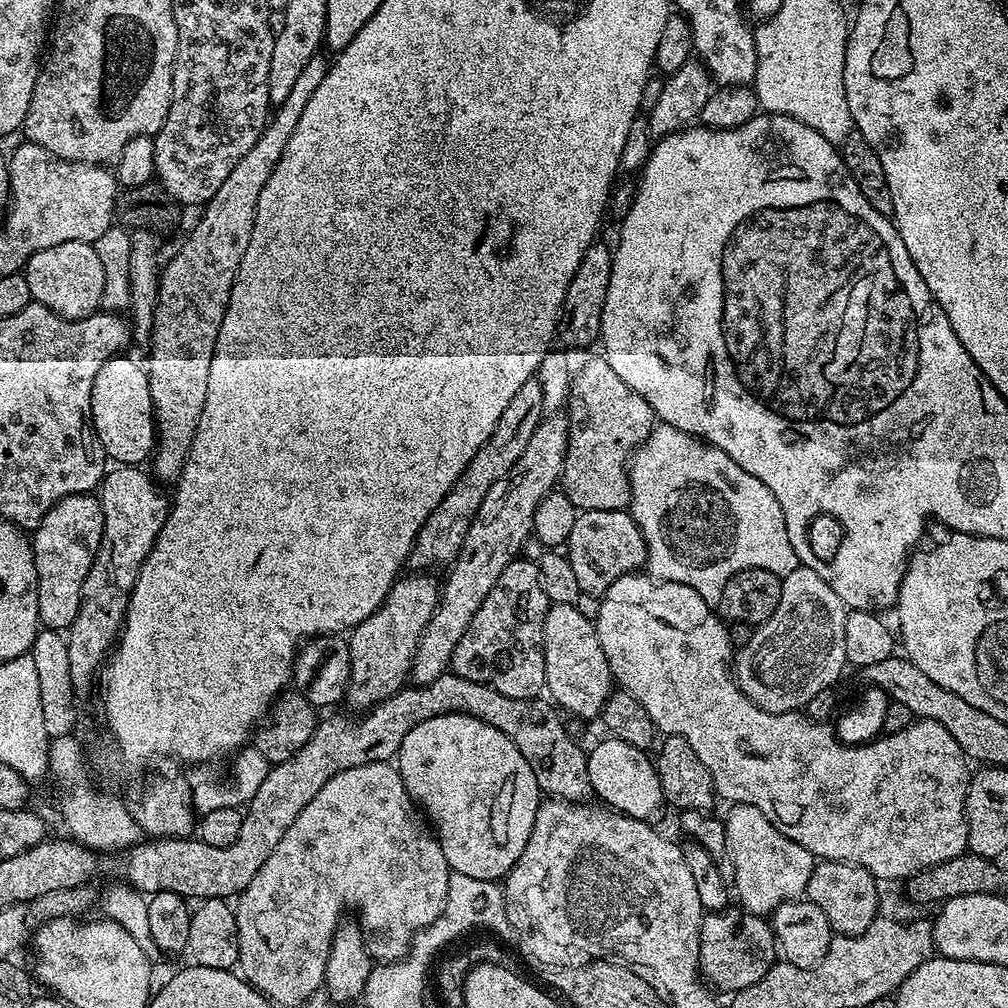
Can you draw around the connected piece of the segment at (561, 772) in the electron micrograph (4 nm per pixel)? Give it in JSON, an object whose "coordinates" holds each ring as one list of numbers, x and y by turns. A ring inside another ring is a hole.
{"coordinates":[[451,670,443,672,429,684,401,688,367,709,361,720,352,716,328,716,325,720,323,717,302,750,286,758,286,762,271,765,262,786,243,809,242,830,238,830,238,838,234,838,230,846,206,846,195,838,156,838,148,842,152,844,139,842,114,855,112,872,141,894,173,892,196,902,239,897,250,878,262,870,262,862,274,854,274,846,282,842,282,834,290,830,290,822,302,814,310,798,314,798,334,774,354,766,391,761,399,753,402,738,406,738,414,726,455,712,478,718,478,722,486,722,494,726,494,730,506,734,506,738,518,746,522,758,530,762,530,770,534,770,541,793,552,798,583,801,593,795,586,775,588,757,585,749,580,749,568,737,555,711,557,709,547,699,510,698,498,694,490,684,470,682]]}

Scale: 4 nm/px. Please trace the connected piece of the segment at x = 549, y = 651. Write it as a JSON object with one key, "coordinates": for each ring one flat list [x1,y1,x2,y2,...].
{"coordinates":[[551,603,543,623,543,650,547,695,572,716,581,716,584,720,599,717,608,695,614,691,614,681,595,623,583,617,575,603]]}

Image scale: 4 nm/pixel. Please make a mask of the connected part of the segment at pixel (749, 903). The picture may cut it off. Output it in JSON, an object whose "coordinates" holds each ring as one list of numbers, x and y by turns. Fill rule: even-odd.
{"coordinates":[[745,804,731,805,732,813,726,816,724,820,724,829,726,830,727,849,732,853,732,861,734,862,734,870,736,871,736,879,734,881,734,896,738,899,739,907,745,912,752,912,756,916,767,917,776,911,778,906,782,906,791,900,799,900,807,893,808,883,810,882,810,874,816,869,817,857,811,856,805,848,798,846,798,842,794,842,790,838,786,838,786,834,782,834,772,825,770,818,766,818,766,814,762,814,754,806,746,806]]}

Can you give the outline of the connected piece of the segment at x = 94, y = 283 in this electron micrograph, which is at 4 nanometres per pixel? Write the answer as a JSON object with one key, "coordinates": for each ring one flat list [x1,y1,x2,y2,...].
{"coordinates":[[62,242,58,246,38,250,38,254,31,256,24,265,22,273,31,299,64,320,81,320,100,308,105,275,92,243]]}

